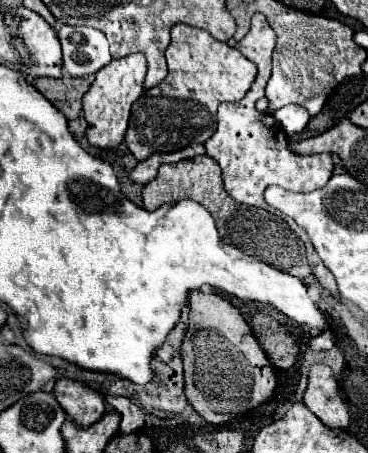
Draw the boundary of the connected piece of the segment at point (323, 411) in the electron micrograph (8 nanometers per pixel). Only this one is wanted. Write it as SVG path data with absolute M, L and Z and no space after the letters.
M323 363L311 367L303 403L329 429L345 429L349 425L349 411L339 395L333 371Z

